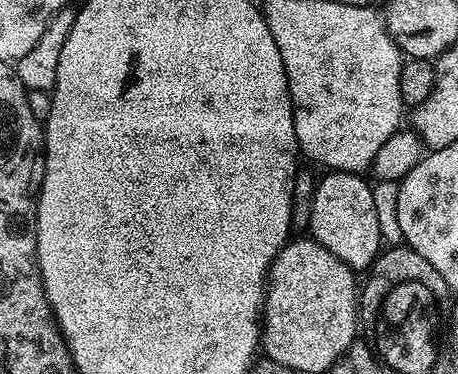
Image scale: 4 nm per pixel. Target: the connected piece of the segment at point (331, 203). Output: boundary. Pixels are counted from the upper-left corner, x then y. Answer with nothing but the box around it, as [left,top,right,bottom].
[309,171,383,269]

